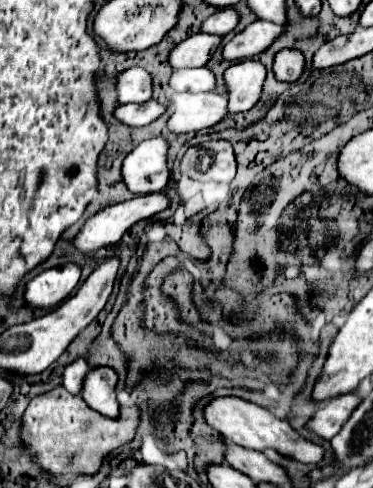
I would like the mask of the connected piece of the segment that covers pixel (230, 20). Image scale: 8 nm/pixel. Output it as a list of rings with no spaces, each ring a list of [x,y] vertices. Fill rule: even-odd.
[[[226,7],[214,13],[214,17],[206,19],[206,25],[202,25],[202,31],[214,33],[214,35],[226,35],[236,29],[238,21],[240,21],[240,13],[234,7]]]

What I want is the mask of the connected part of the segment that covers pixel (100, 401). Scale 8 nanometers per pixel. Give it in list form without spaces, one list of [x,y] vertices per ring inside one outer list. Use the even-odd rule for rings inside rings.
[[[104,367],[90,369],[86,375],[86,385],[82,387],[82,399],[94,411],[98,411],[110,419],[118,419],[120,403],[116,399],[116,391],[114,391],[116,383],[118,383],[116,371],[104,369]]]

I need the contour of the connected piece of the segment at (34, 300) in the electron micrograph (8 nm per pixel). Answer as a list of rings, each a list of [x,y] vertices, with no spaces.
[[[66,263],[62,267],[52,267],[40,275],[36,275],[24,293],[28,307],[54,307],[64,297],[70,295],[70,291],[80,281],[80,265]]]

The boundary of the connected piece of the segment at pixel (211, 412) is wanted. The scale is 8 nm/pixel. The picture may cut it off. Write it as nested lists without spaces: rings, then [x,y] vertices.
[[[218,397],[214,399],[206,411],[204,417],[208,421],[210,427],[214,427],[216,431],[220,431],[224,437],[228,437],[232,443],[246,447],[246,449],[254,449],[254,451],[264,451],[264,449],[274,449],[276,453],[296,459],[300,463],[320,463],[324,459],[324,447],[316,445],[314,441],[302,437],[298,431],[292,429],[292,425],[286,419],[278,419],[272,411],[258,407],[254,403],[236,399],[236,397]]]

